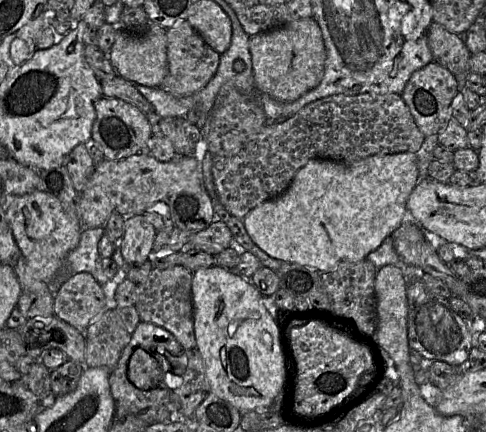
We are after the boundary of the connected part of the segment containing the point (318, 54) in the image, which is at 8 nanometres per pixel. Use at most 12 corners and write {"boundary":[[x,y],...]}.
{"boundary":[[313,18],[250,36],[257,89],[289,103],[319,85]]}

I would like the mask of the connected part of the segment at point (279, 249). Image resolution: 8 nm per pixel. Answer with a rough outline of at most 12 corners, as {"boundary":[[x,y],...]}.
{"boundary":[[415,153],[311,159],[243,219],[269,256],[359,262],[407,219]]}

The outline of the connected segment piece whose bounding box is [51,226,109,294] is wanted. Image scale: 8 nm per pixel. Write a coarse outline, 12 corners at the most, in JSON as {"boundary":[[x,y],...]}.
{"boundary":[[103,226],[83,228],[79,244],[67,255],[51,283],[53,294],[68,275],[90,273],[101,285],[98,244]]}

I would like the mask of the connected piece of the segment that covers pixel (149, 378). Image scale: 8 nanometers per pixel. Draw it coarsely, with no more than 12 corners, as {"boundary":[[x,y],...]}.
{"boundary":[[136,348],[128,362],[135,387],[150,390],[161,375],[158,360]]}

